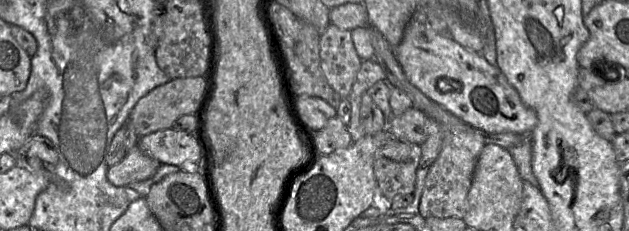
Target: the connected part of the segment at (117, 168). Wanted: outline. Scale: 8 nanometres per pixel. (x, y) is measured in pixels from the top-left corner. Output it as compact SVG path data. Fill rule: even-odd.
M135 146L118 164L108 168L107 179L116 187L127 186L152 178L160 165L159 161L144 154Z

